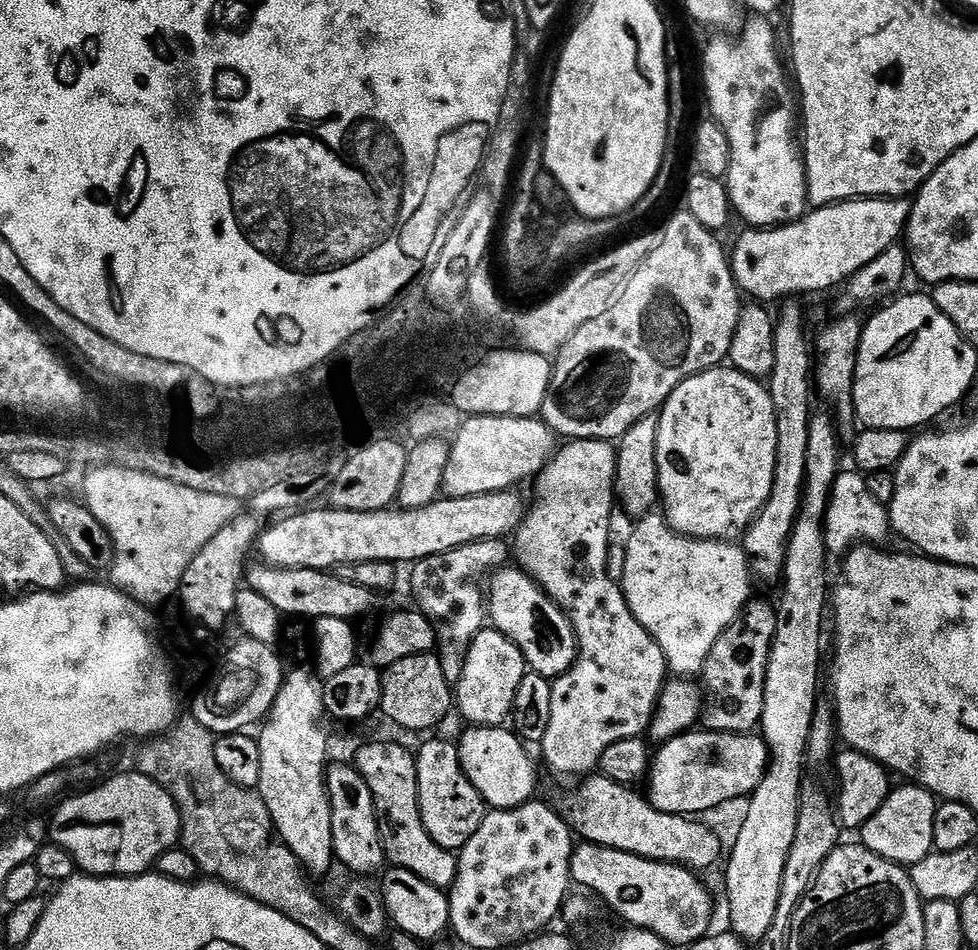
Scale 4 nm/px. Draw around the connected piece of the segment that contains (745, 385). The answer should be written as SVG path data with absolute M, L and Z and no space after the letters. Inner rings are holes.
M731 366L709 368L686 378L672 391L656 416L656 425L658 496L668 525L695 540L732 542L743 537L748 525L766 506L774 484L778 429L771 391L761 381Z

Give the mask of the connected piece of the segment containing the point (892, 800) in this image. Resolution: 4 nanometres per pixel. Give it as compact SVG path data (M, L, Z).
M908 786L912 788L893 787L888 793L886 802L878 806L878 814L864 823L859 829L858 836L865 848L878 854L883 860L890 860L901 866L911 866L922 862L922 858L929 856L934 850L934 822L936 821L936 810L938 807L937 797L933 796L926 788L919 786Z

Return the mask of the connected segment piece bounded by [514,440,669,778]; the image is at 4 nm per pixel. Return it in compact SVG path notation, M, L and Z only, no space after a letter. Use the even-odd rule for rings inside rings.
M568 440L567 443L557 451L556 455L549 460L548 464L540 471L539 476L535 477L536 484L536 505L527 509L526 515L520 522L519 528L514 533L516 539L516 560L529 579L536 581L543 588L544 593L550 597L558 607L570 618L570 622L576 631L576 642L578 651L576 653L576 664L566 674L557 676L552 681L552 693L550 694L550 726L546 730L546 738L542 745L544 760L560 776L576 776L583 778L597 771L600 758L606 746L614 742L622 742L622 738L634 738L644 736L649 731L652 723L653 712L659 702L660 694L664 689L666 677L669 675L668 663L664 657L662 646L656 644L649 632L646 631L634 618L630 606L624 597L624 589L619 583L608 580L608 572L604 567L608 564L608 531L612 528L612 500L614 504L614 489L616 486L616 448L607 440Z

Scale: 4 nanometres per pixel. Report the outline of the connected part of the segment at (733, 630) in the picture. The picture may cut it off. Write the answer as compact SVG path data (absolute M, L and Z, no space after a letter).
M749 599L743 612L734 622L730 622L730 626L726 626L706 658L702 673L703 704L699 715L703 730L748 734L760 727L766 666L770 662L770 650L776 633L776 608L756 599Z

